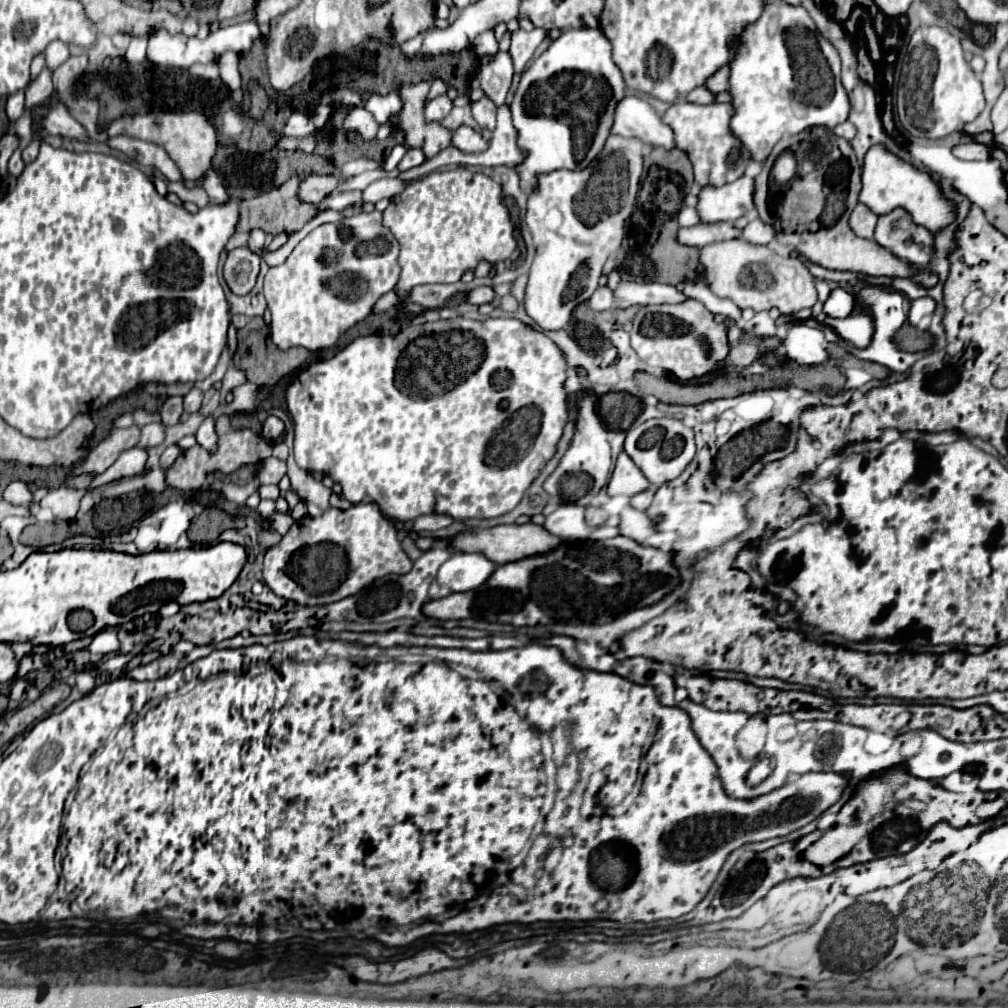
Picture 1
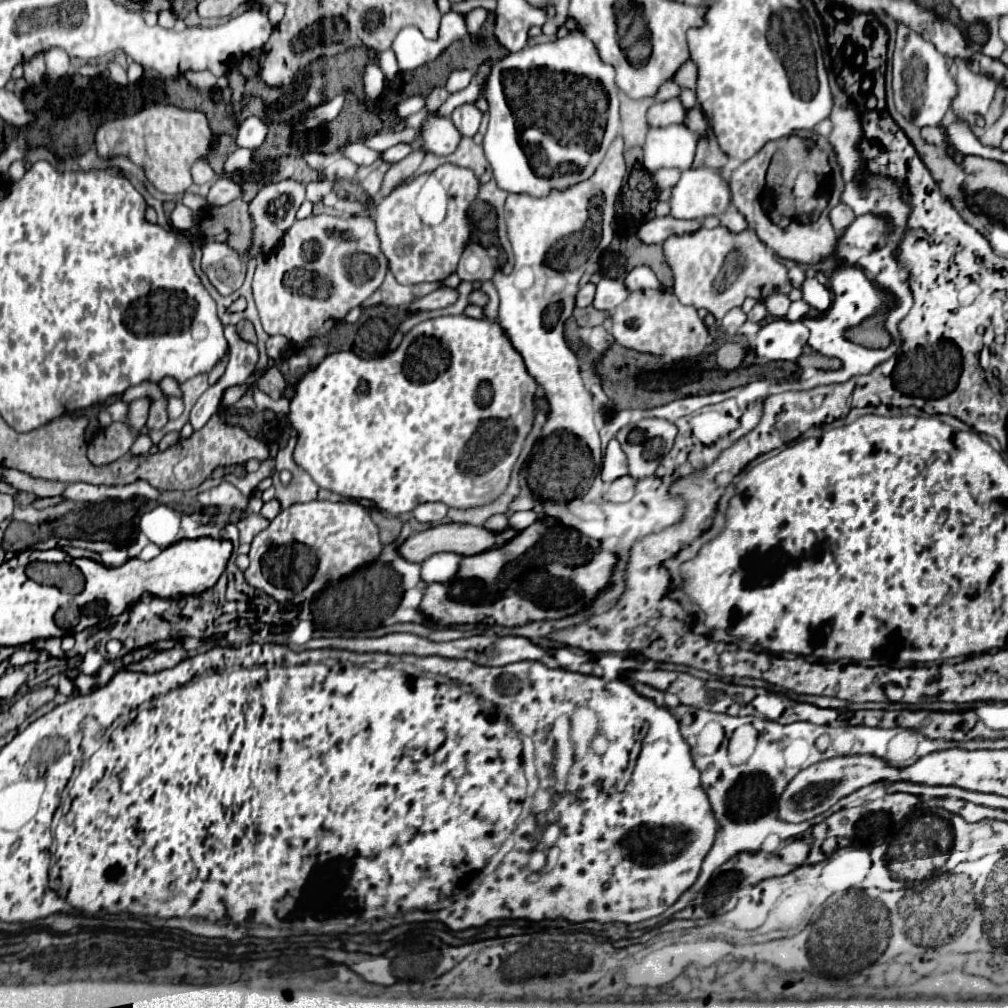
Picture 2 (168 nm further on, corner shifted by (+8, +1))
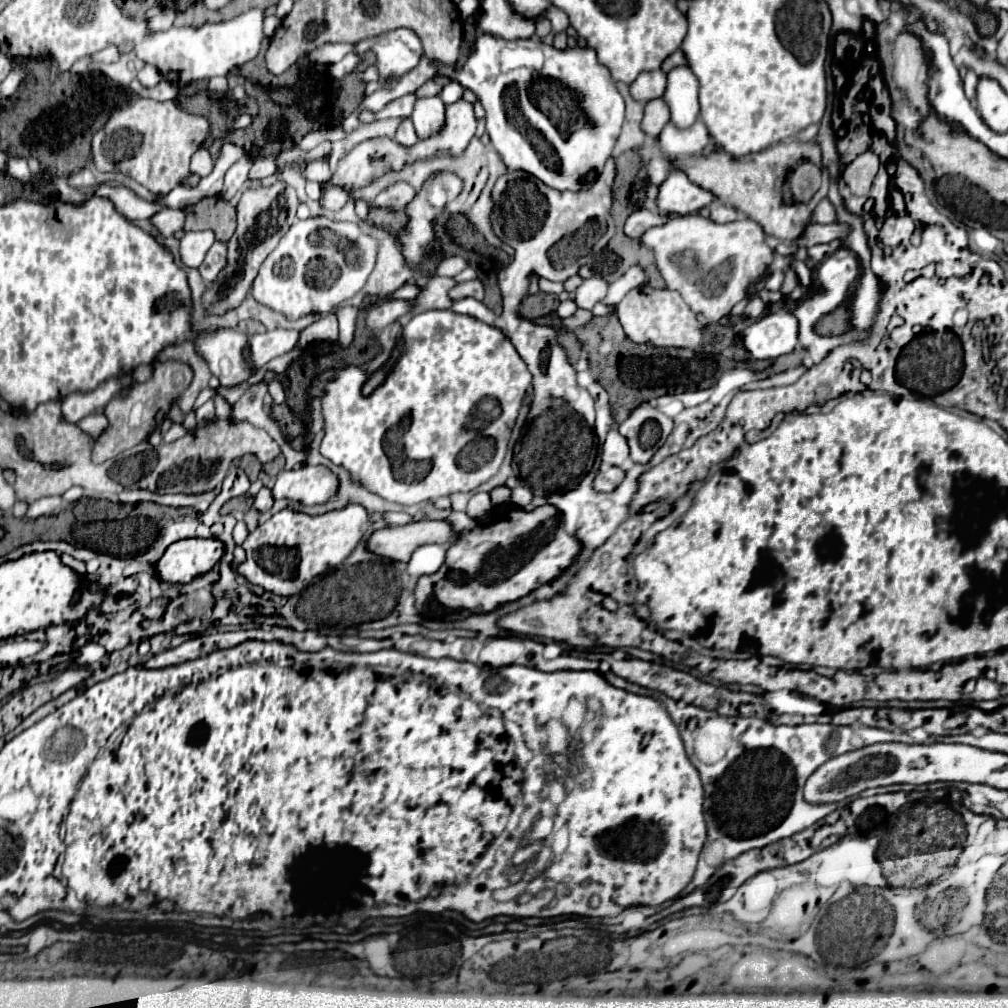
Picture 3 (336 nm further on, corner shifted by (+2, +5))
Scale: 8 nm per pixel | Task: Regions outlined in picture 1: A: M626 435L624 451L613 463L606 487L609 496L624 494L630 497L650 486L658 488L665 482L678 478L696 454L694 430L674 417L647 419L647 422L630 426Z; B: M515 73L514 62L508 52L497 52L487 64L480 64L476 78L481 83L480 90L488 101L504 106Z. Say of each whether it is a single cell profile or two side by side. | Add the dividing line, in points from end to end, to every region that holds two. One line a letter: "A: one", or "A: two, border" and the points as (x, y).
A: two, border (623, 451), (630, 457), (651, 485)
B: one

